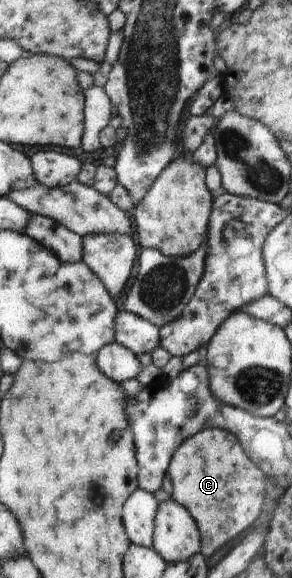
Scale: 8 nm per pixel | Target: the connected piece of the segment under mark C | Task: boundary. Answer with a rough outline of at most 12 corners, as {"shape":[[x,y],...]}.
{"shape":[[231,432],[183,440],[171,498],[212,556],[261,516],[268,476]]}

